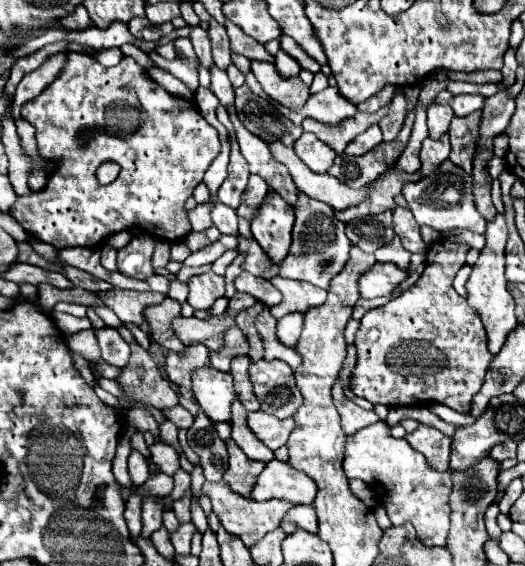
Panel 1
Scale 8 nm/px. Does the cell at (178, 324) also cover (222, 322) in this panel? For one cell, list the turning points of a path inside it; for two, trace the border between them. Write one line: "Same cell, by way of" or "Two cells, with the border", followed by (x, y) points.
Same cell, by way of (200, 332)

